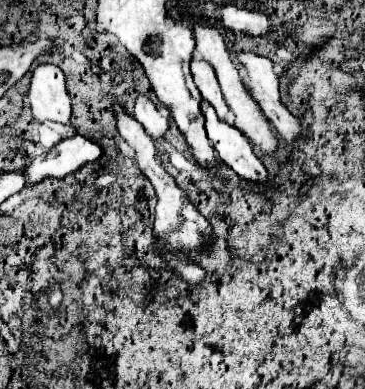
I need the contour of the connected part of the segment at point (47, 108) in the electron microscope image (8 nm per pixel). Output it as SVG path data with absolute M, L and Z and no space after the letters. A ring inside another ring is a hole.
M39 63L33 67L27 97L35 119L69 123L71 99L65 89L63 71L57 65Z

